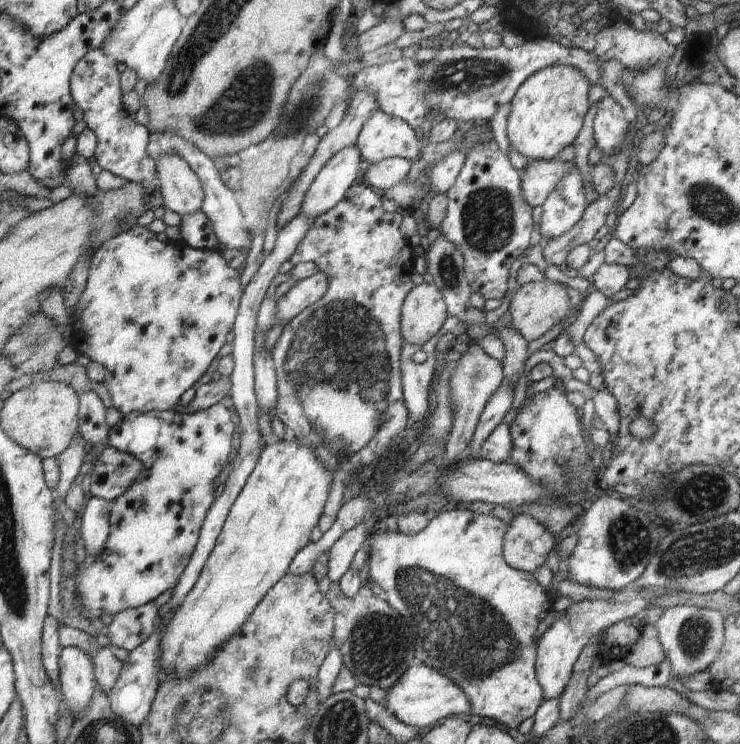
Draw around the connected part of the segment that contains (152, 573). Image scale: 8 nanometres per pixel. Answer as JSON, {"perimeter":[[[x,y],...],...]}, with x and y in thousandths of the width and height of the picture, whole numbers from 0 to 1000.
{"perimeter":[[[299,540],[289,543],[285,548],[276,552],[269,552],[268,555],[257,556],[243,556],[235,552],[201,552],[197,555],[177,555],[173,558],[165,558],[165,565],[147,578],[147,593],[149,599],[157,602],[158,605],[165,605],[165,609],[176,608],[176,612],[181,610],[181,574],[203,574],[200,578],[189,578],[189,589],[197,586],[197,599],[203,599],[203,605],[192,608],[192,610],[184,610],[182,616],[195,626],[193,634],[186,640],[186,644],[165,664],[161,669],[151,672],[149,680],[150,694],[147,698],[150,715],[147,723],[145,724],[143,733],[139,735],[138,743],[135,746],[119,746],[111,761],[111,765],[104,767],[103,776],[103,800],[111,812],[114,813],[114,821],[108,824],[111,829],[124,833],[128,839],[134,840],[134,829],[138,825],[157,827],[164,821],[176,817],[188,817],[189,815],[197,813],[199,810],[207,809],[214,801],[226,793],[235,792],[245,777],[246,769],[251,765],[255,758],[257,750],[262,743],[264,735],[266,734],[269,726],[269,716],[276,700],[280,694],[284,680],[289,676],[291,669],[288,668],[289,644],[297,637],[304,624],[308,621],[308,613],[311,613],[314,602],[314,589],[316,589],[316,582],[322,581],[316,570],[314,569],[314,556],[311,556],[311,544],[308,540]]]}

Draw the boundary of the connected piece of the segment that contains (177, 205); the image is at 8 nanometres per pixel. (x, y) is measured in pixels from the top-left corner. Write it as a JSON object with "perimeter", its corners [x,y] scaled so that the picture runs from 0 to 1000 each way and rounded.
{"perimeter":[[[219,207],[211,215],[220,277],[243,292],[272,284],[277,259],[257,223],[239,207]]]}

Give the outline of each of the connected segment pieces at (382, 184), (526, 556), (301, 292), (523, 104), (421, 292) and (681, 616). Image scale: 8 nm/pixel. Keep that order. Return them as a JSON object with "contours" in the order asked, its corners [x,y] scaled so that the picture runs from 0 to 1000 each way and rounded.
{"contours":[[[[534,211],[492,224],[492,245],[509,257],[522,257],[547,245],[557,223],[557,215]]],[[[703,690],[686,703],[680,750],[695,765],[722,770],[750,739],[750,722],[719,694]]],[[[436,364],[426,371],[403,378],[401,382],[374,406],[373,435],[389,434],[414,414],[423,411],[442,392],[445,376]]],[[[741,89],[726,99],[718,101],[700,118],[692,138],[692,149],[686,156],[686,188],[700,207],[719,216],[746,216],[757,204],[776,192],[788,169],[788,160],[796,148],[793,132],[797,112],[778,91],[768,89]]],[[[586,382],[559,384],[542,418],[545,458],[565,464],[578,461],[597,441],[605,417],[595,390]]],[[[911,815],[897,821],[882,840],[891,853],[899,886],[905,890],[908,910],[922,911],[953,903],[970,883],[977,856],[977,831],[965,820],[938,815]]]]}

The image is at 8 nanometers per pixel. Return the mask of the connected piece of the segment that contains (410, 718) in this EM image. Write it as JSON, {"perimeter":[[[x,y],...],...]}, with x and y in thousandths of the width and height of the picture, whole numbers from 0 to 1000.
{"perimeter":[[[573,892],[555,897],[523,930],[522,952],[541,970],[562,978],[584,976],[597,965],[605,966],[611,962],[626,965],[636,960],[635,944],[624,925],[604,907]]]}

